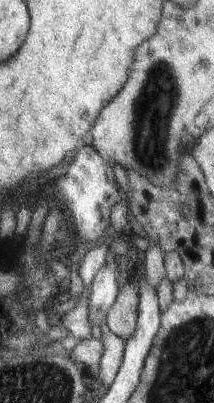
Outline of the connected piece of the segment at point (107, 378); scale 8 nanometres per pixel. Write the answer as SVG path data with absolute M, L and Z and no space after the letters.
M103 321L99 324L101 332L103 332L103 354L101 356L101 363L99 364L99 382L103 383L105 387L111 386L123 359L124 341L121 336L116 336L107 326L107 322Z

